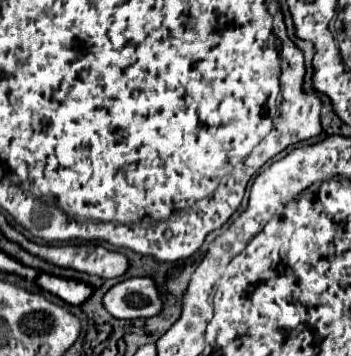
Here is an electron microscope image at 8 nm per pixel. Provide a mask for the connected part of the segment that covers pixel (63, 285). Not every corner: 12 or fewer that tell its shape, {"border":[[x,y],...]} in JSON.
{"border":[[38,275],[38,285],[64,303],[80,305],[92,287],[54,275]]}

